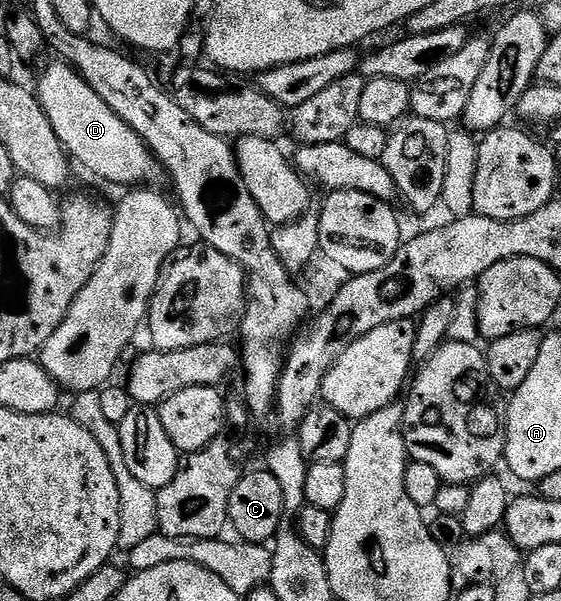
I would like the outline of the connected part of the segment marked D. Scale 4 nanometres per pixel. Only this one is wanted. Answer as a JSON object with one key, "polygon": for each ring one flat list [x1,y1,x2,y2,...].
{"polygon":[[54,62,39,76,37,95,57,138,76,161,80,160,89,171,111,184,143,186,155,176,157,161,150,148,93,90,79,77,72,65]]}

